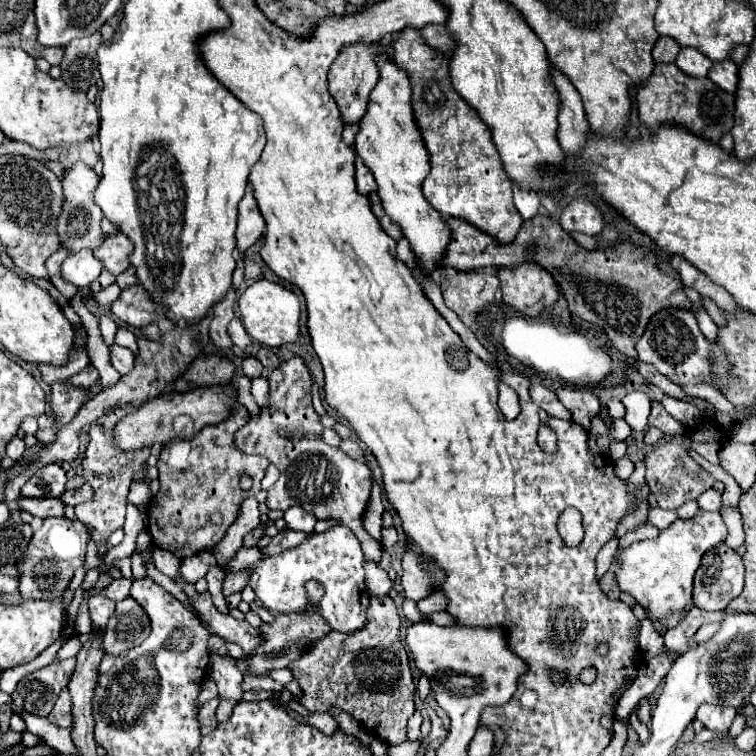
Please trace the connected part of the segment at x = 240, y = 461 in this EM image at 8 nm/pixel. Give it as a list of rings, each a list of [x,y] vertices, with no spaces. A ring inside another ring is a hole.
[[[236,405],[236,409],[232,411],[232,417],[228,417],[226,421],[222,421],[218,425],[206,425],[204,429],[200,429],[200,433],[196,433],[188,441],[190,443],[190,463],[188,463],[186,469],[174,471],[172,467],[168,467],[168,463],[164,463],[164,459],[158,461],[160,491],[148,507],[148,531],[152,535],[154,545],[158,545],[160,549],[170,551],[178,559],[190,557],[198,551],[210,551],[224,537],[226,529],[236,521],[236,515],[240,511],[240,503],[246,497],[256,495],[260,491],[260,481],[266,475],[266,469],[268,469],[270,461],[262,455],[244,455],[244,453],[236,451],[234,443],[232,443],[232,437],[236,433],[236,429],[246,425],[248,421],[250,421],[248,411],[242,405]],[[242,475],[250,475],[250,479],[252,479],[252,489],[250,491],[240,489]]]

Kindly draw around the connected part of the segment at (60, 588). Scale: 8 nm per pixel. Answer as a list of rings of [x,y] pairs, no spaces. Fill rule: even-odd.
[[[48,517],[42,527],[34,531],[32,541],[24,557],[16,563],[20,571],[20,597],[24,599],[54,599],[64,595],[74,571],[84,563],[88,543],[88,529],[80,521],[70,521],[66,517]]]

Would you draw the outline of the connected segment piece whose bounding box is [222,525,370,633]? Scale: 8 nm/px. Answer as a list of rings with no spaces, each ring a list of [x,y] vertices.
[[[338,525],[326,533],[312,533],[310,539],[306,539],[302,545],[286,549],[278,555],[264,555],[258,547],[242,547],[226,565],[222,565],[222,569],[228,573],[248,571],[248,587],[252,587],[256,599],[274,613],[294,613],[304,609],[304,585],[306,581],[316,579],[324,585],[326,591],[320,599],[320,615],[324,615],[332,631],[352,633],[364,625],[364,611],[370,599],[364,583],[362,563],[364,555],[360,541],[356,541],[356,535],[346,525]]]

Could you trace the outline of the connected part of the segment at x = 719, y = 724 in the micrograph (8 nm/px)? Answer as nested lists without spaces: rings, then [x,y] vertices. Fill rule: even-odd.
[[[702,703],[698,707],[698,713],[696,713],[696,719],[700,719],[706,725],[706,729],[722,731],[722,735],[718,737],[722,741],[730,739],[730,737],[724,735],[724,731],[730,729],[734,717],[736,717],[736,709],[734,707],[724,707],[724,705],[718,705],[718,703]]]

